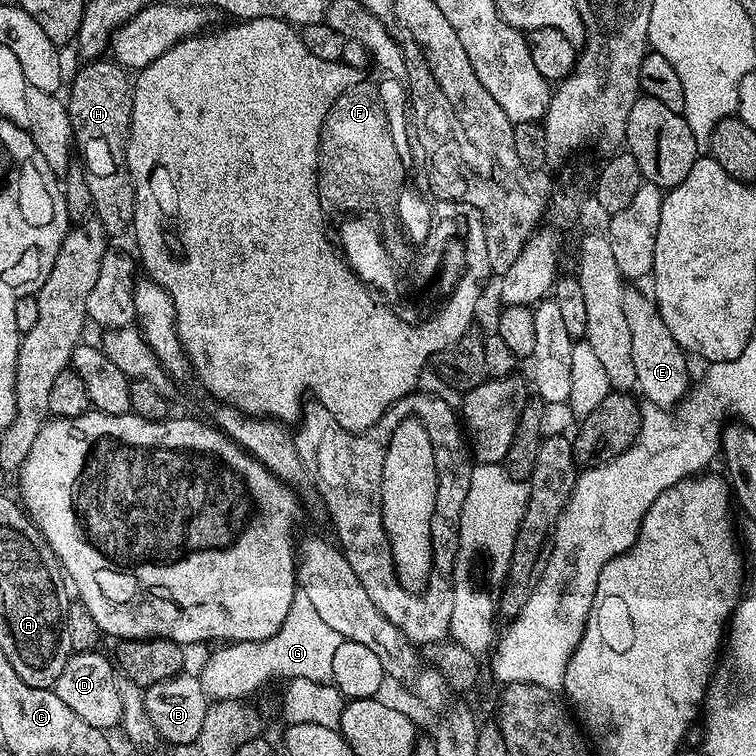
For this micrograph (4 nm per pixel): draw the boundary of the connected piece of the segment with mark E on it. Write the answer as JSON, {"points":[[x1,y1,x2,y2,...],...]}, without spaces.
{"points":[[625,287,622,294,622,310,630,329,630,354,634,357,634,374,636,375,636,388,645,401,659,408,675,409,680,401,690,392,690,379,688,380,688,360,684,349,674,342,674,334,666,330,666,322,662,322,662,314,656,308,656,301,651,295,643,296,639,287]]}

